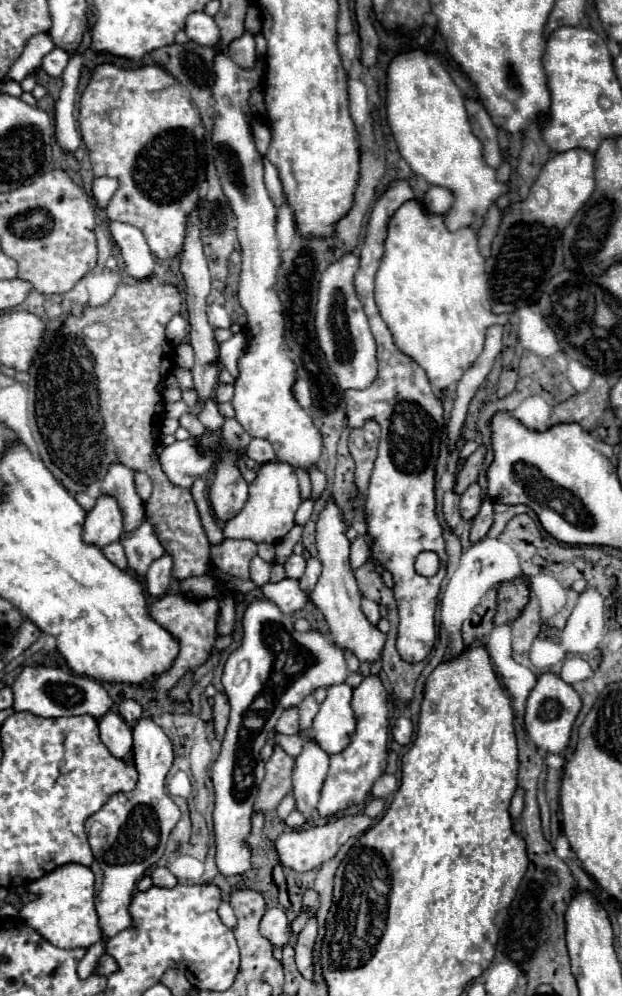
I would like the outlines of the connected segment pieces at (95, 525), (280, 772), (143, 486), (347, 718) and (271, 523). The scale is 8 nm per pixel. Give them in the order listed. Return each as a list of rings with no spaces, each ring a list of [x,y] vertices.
[[[98,498],[96,508],[88,512],[84,524],[84,542],[104,548],[122,536],[122,512],[114,498]]]
[[[274,746],[274,754],[266,762],[266,776],[254,800],[252,816],[276,810],[280,800],[292,790],[292,768],[294,768],[294,758],[288,756],[280,746]]]
[[[136,472],[136,474],[134,474],[134,486],[136,486],[136,492],[138,492],[138,496],[142,498],[142,502],[146,502],[148,496],[150,496],[150,492],[152,492],[152,482],[150,482],[150,478],[148,478],[144,472]]]
[[[348,684],[330,686],[326,700],[320,704],[320,712],[312,720],[312,728],[302,732],[300,738],[314,740],[330,756],[346,750],[356,732],[350,698],[352,688]]]
[[[278,460],[262,464],[256,480],[250,484],[250,498],[246,506],[242,508],[240,514],[236,514],[230,522],[224,524],[224,538],[252,540],[256,544],[260,542],[278,544],[292,530],[298,506],[300,506],[300,490],[294,468]]]

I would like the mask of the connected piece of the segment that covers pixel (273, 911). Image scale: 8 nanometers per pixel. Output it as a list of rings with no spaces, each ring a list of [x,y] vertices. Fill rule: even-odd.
[[[278,906],[268,908],[260,920],[260,932],[274,946],[284,946],[290,938],[290,922],[286,918],[286,912]]]

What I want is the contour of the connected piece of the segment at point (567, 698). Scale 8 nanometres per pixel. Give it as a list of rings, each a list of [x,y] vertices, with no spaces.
[[[542,674],[538,678],[538,684],[534,686],[534,690],[530,692],[528,700],[526,700],[526,714],[524,714],[524,724],[526,724],[526,732],[528,738],[540,746],[540,750],[550,752],[550,754],[560,754],[570,746],[570,732],[572,732],[572,724],[578,716],[582,708],[582,700],[578,696],[578,692],[566,684],[560,676],[556,674]]]

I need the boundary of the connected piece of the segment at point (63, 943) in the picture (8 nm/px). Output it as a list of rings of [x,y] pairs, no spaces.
[[[80,864],[60,866],[40,880],[30,882],[28,890],[40,894],[40,898],[24,904],[20,918],[50,944],[58,948],[90,948],[102,940],[102,928],[94,908],[94,874],[90,868]]]

